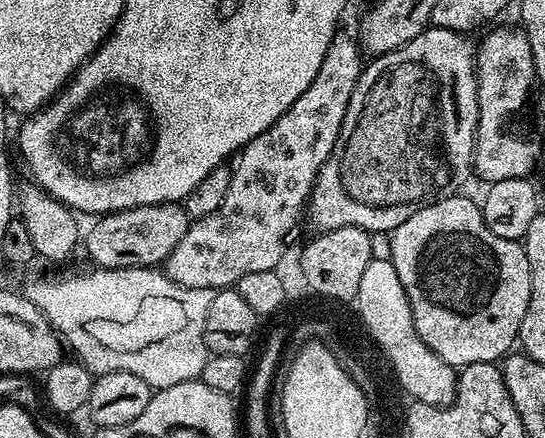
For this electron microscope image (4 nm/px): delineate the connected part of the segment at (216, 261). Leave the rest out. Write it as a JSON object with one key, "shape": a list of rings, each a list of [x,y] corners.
{"shape":[[[336,33],[313,85],[265,133],[243,148],[221,209],[194,220],[165,261],[165,273],[177,285],[216,292],[234,288],[249,273],[273,271],[280,266],[287,238],[302,219],[304,222],[315,178],[337,141],[349,97],[365,66],[365,59],[359,56],[360,44],[352,39]]]}

